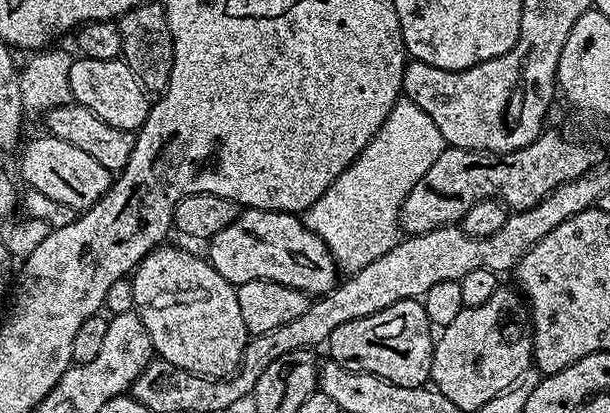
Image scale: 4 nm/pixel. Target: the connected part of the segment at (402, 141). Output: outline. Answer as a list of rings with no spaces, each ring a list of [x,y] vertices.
[[[407,98],[397,100],[396,105],[390,110],[386,122],[374,134],[374,138],[358,154],[358,158],[338,178],[328,187],[326,194],[314,202],[308,211],[303,213],[304,225],[330,250],[330,254],[337,262],[339,271],[344,274],[351,274],[370,266],[374,258],[382,258],[386,250],[390,250],[402,239],[402,229],[400,226],[400,203],[410,194],[410,190],[434,166],[434,158],[442,154],[446,147],[442,133],[426,111],[414,106]]]

